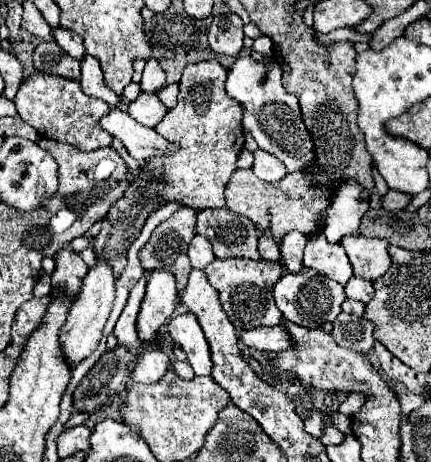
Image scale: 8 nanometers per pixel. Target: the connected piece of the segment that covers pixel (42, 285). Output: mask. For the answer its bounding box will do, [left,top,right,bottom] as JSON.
[34,275,52,297]

